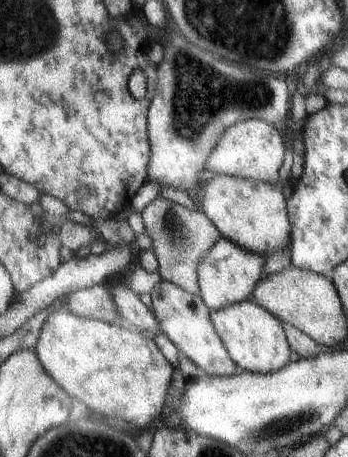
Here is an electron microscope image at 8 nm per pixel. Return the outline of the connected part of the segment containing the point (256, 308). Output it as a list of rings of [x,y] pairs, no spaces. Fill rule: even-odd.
[[[245,301],[212,313],[218,333],[233,354],[234,361],[244,369],[254,373],[276,373],[292,362],[293,346],[290,345],[284,321],[257,301]]]

